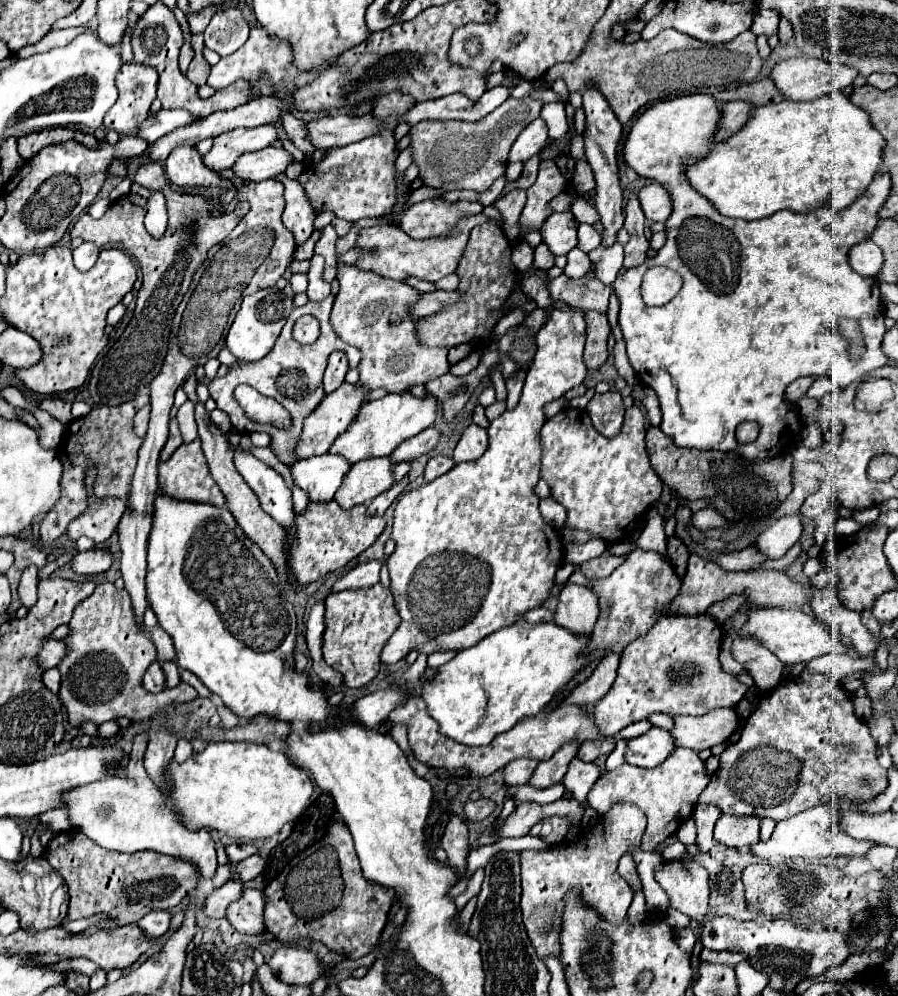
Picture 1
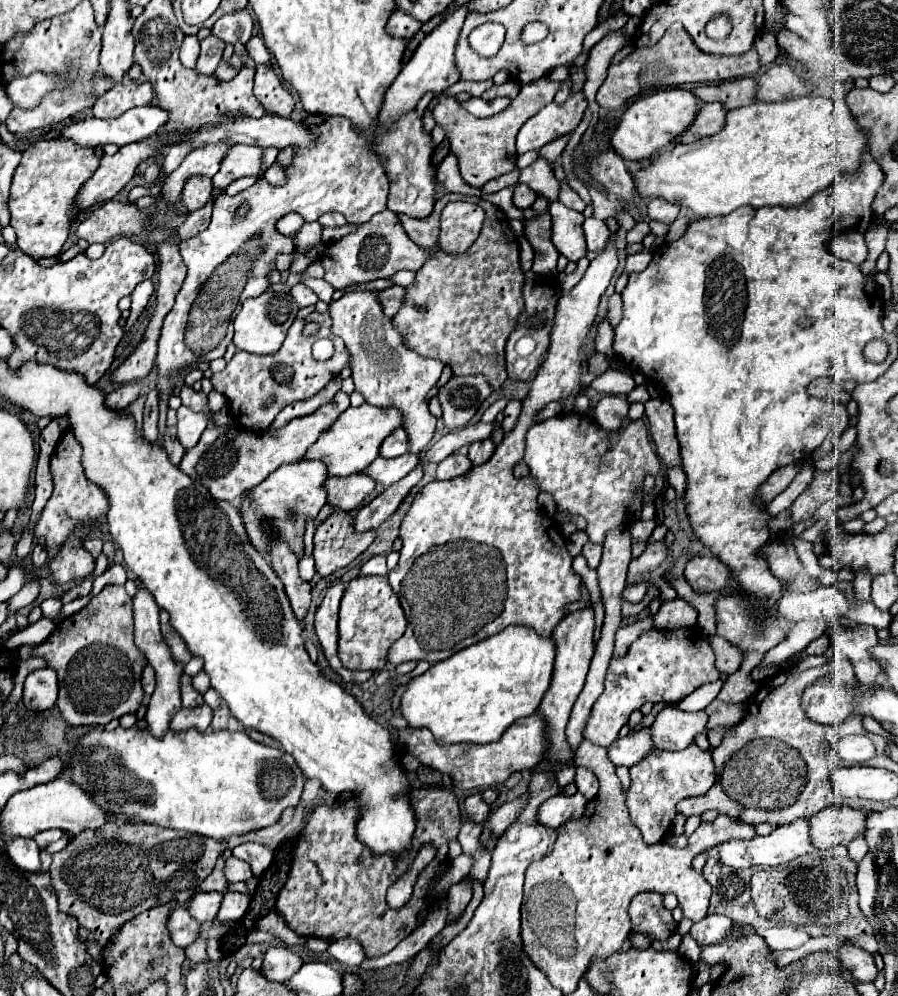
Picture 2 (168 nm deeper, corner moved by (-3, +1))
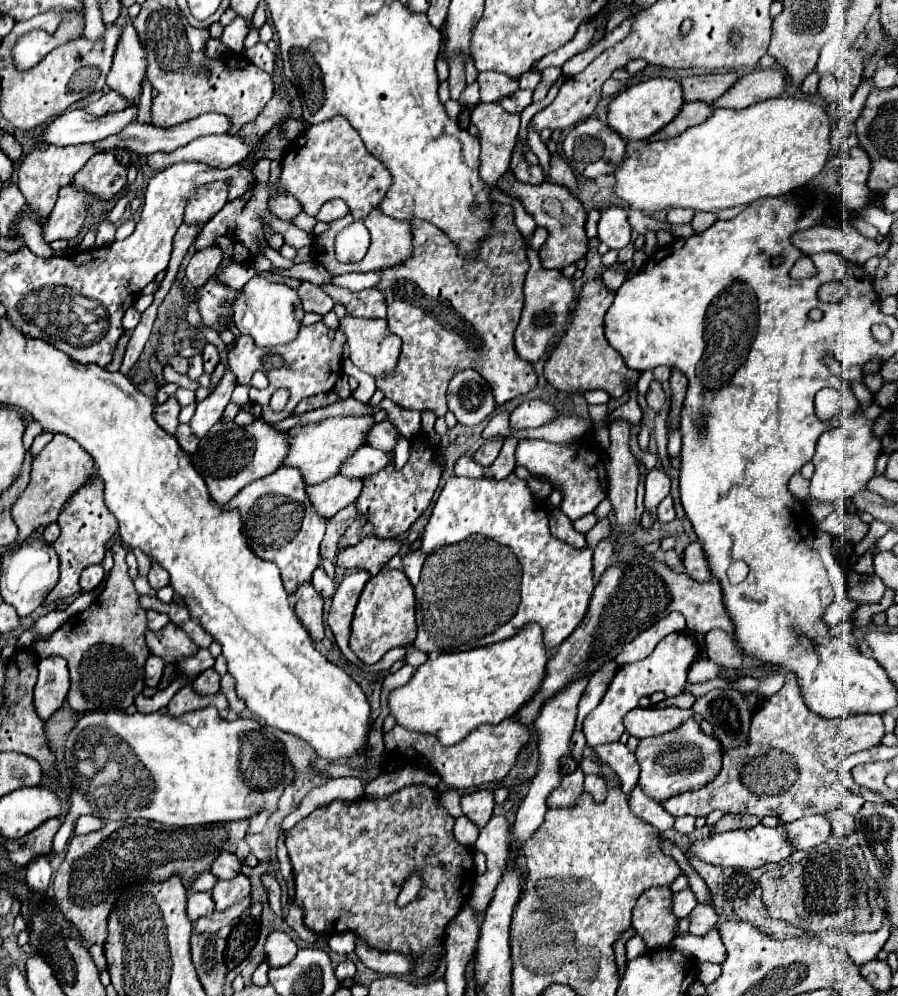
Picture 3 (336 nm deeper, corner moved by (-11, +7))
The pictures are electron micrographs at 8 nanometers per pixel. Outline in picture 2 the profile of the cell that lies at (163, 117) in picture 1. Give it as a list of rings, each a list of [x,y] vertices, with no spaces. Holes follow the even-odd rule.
[[[140,106],[134,110],[128,110],[126,114],[122,114],[122,118],[114,118],[114,120],[100,120],[100,118],[88,118],[70,126],[64,126],[60,132],[60,138],[68,138],[74,140],[80,146],[104,146],[104,144],[116,144],[116,146],[126,146],[132,142],[140,142],[142,138],[148,138],[152,134],[158,132],[158,128],[162,128],[168,122],[170,114],[158,106]]]

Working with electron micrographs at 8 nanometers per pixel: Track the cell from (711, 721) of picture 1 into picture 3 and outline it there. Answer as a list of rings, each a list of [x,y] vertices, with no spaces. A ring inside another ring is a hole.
[[[634,708],[624,716],[624,728],[630,736],[648,738],[670,732],[692,716],[692,710],[682,708]]]

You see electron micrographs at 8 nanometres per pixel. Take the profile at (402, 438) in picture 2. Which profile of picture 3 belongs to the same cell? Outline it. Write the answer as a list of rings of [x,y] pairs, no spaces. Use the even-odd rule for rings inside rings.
[[[382,420],[382,422],[376,422],[370,426],[370,430],[366,434],[366,444],[372,448],[390,452],[396,446],[396,438],[398,438],[398,432],[390,424],[390,420]]]

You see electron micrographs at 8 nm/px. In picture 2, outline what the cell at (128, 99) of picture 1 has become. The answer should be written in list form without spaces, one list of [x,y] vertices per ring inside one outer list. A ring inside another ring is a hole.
[[[118,82],[114,84],[92,108],[96,118],[118,118],[126,110],[136,106],[150,106],[154,98],[154,88],[150,82]]]

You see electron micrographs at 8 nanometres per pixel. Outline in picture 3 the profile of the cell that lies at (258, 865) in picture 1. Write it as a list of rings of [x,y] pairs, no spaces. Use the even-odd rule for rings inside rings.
[[[222,852],[210,866],[210,872],[218,880],[232,880],[240,872],[240,860],[232,852]]]

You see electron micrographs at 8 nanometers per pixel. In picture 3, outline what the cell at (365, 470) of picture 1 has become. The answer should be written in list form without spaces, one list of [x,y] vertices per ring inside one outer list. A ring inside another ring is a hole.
[[[332,476],[316,486],[306,486],[306,494],[322,518],[334,516],[338,510],[352,504],[362,488],[362,480],[352,480],[346,476]]]

